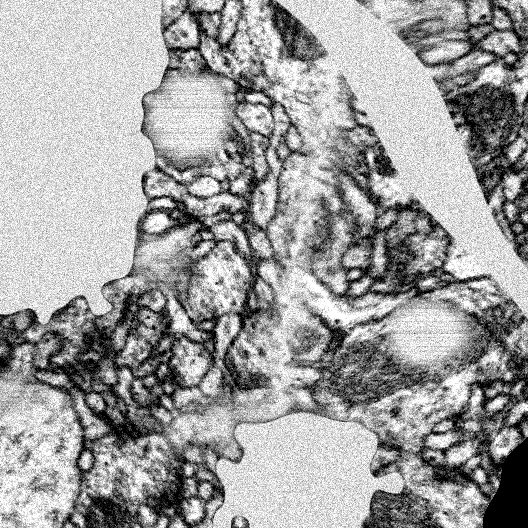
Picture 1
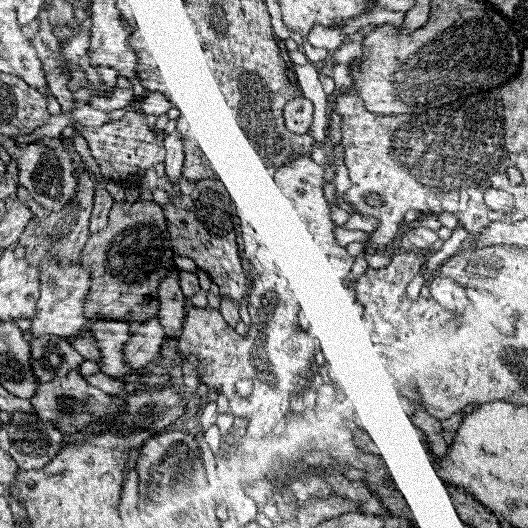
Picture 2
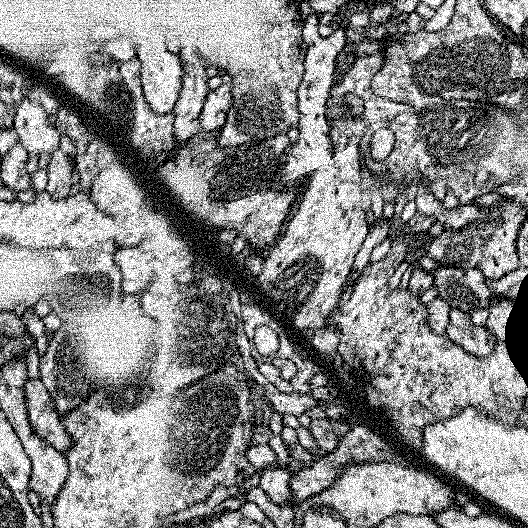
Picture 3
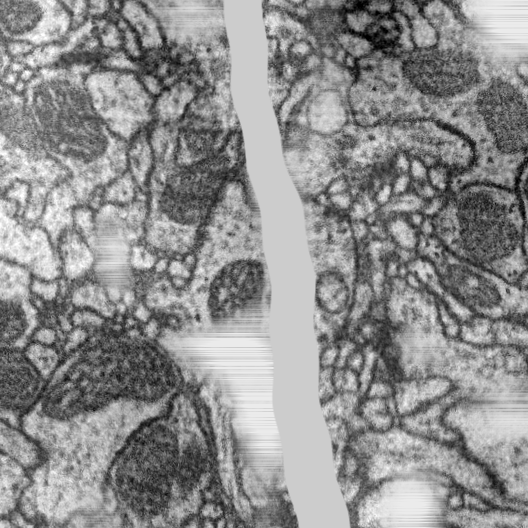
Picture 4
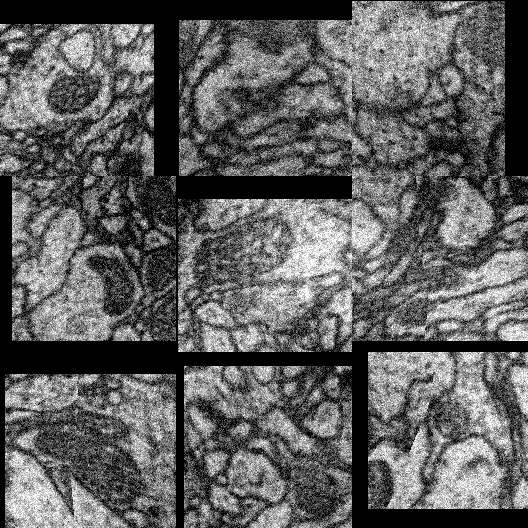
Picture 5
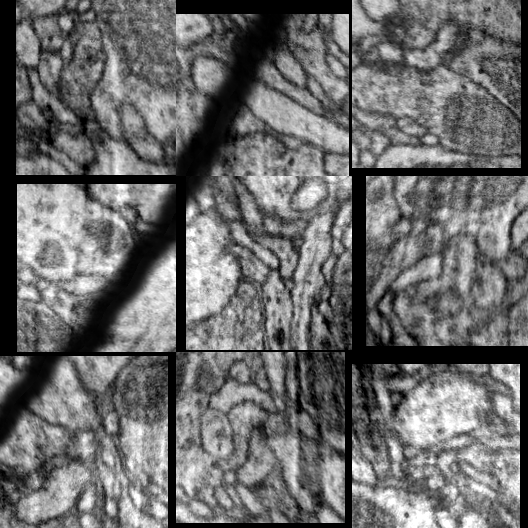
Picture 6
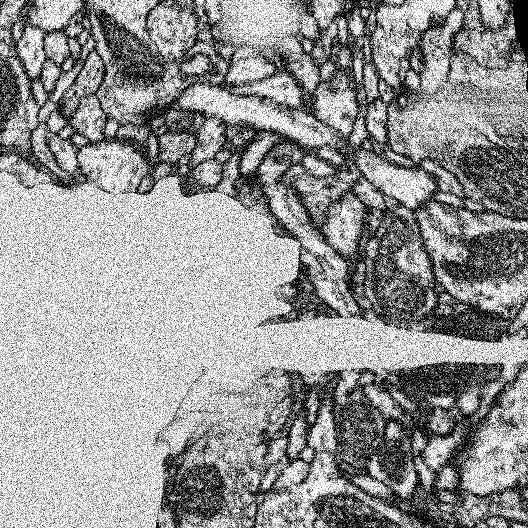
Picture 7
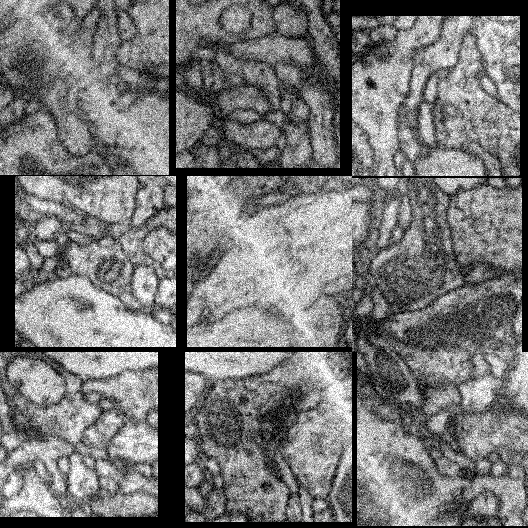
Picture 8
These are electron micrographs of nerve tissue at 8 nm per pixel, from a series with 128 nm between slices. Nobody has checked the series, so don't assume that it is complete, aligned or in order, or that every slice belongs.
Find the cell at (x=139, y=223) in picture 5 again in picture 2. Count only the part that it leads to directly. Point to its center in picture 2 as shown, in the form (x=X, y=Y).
(x=144, y=349)

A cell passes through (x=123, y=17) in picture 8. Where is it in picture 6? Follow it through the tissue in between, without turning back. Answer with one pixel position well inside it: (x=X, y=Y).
(x=79, y=80)

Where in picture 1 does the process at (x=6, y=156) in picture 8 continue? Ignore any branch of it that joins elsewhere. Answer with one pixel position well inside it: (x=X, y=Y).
(x=257, y=118)

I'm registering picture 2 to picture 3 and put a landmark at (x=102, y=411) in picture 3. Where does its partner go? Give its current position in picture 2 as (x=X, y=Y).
(x=69, y=463)

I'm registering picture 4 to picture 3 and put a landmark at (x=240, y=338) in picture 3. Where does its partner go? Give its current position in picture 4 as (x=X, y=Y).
(x=169, y=366)

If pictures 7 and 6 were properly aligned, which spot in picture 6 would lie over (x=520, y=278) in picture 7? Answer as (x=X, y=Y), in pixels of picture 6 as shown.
(x=502, y=203)

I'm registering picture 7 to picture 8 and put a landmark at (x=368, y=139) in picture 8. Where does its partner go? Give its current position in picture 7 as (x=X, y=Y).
(x=329, y=141)

